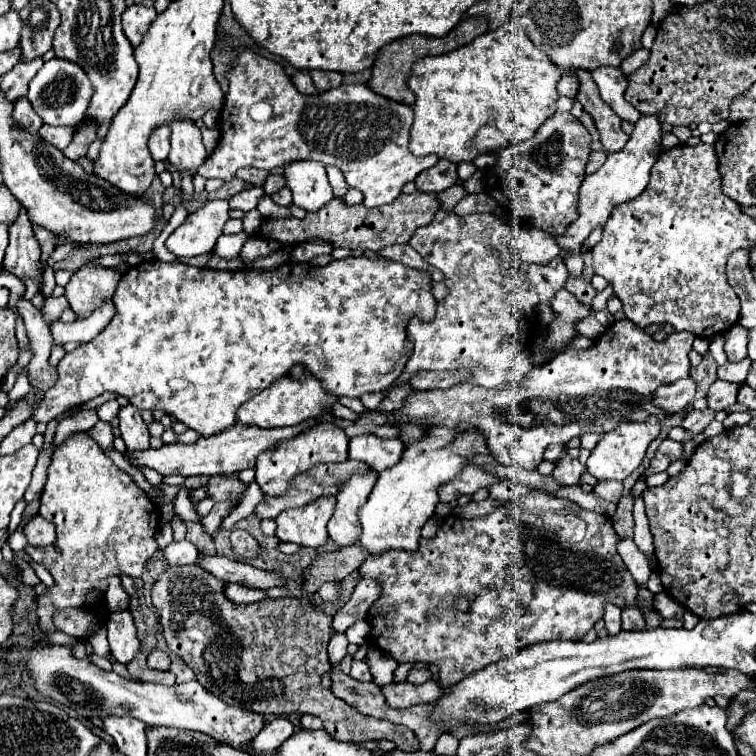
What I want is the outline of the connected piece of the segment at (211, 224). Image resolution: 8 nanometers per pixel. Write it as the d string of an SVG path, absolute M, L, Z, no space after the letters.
M226 199L208 201L204 207L186 217L186 221L166 239L166 247L178 257L198 257L202 253L210 253L228 219Z

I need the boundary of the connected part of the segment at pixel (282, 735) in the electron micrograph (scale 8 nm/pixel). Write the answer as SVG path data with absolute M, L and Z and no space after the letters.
M288 717L274 719L272 723L268 723L268 725L252 739L252 749L254 749L254 751L278 749L278 745L282 745L288 737L292 737L292 733L294 733L294 725L292 725L292 721L288 721Z

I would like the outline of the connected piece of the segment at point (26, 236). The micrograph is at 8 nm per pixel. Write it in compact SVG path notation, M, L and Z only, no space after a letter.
M24 207L10 225L10 245L6 249L4 267L16 277L40 277L40 245Z

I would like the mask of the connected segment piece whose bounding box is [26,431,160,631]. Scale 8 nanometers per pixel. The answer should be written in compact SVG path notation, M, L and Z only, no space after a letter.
M72 433L52 455L48 467L48 481L40 497L40 515L56 525L56 542L48 547L28 545L26 553L34 563L44 565L56 579L56 587L50 587L44 597L38 597L38 619L42 631L54 631L52 613L68 607L84 607L84 595L88 589L108 589L108 575L122 571L130 577L140 577L144 563L160 549L154 533L160 525L160 511L148 499L148 495L132 481L132 477L120 471L100 445L86 433Z

